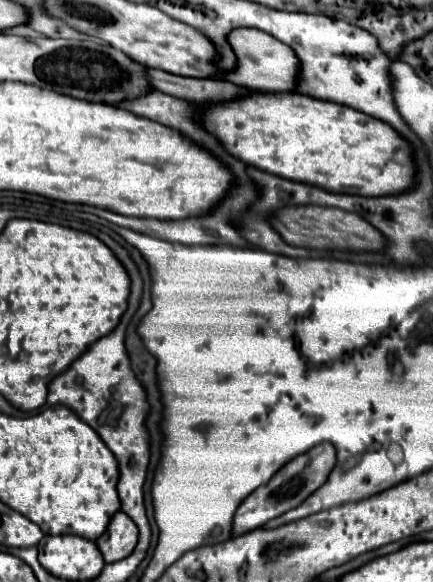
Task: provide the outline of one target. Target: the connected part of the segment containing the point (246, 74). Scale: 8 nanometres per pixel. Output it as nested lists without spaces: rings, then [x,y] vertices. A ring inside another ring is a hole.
[[[256,29],[232,31],[228,41],[232,43],[232,49],[236,51],[238,69],[234,73],[226,73],[214,79],[232,79],[232,83],[244,83],[244,87],[256,87],[256,91],[274,91],[274,93],[296,91],[298,77],[300,77],[300,61],[288,45]]]

